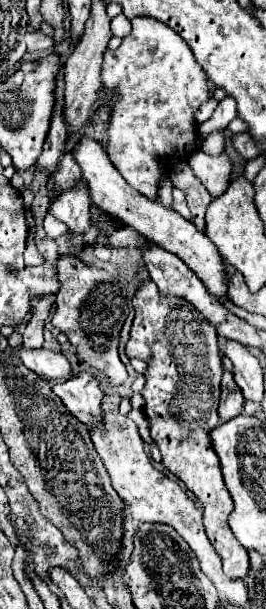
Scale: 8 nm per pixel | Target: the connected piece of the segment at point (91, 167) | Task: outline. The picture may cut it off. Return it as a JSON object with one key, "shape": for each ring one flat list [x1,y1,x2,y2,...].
{"shape":[[84,138,80,140,80,146,76,146,76,152,74,152,74,158,76,162,80,164,82,168,82,176,90,188,90,196,92,196,92,202,102,208,104,212,116,216,124,226,130,226,134,228,136,232,140,232,142,236,150,238,154,244,162,246,164,250,172,252,172,254,178,254,178,258,188,266,192,268,192,272,196,272,196,276,200,278,200,282,204,282,206,290,210,294,214,294,214,298,218,300,228,300,228,280,226,280,226,270,224,270,224,260,222,256,218,254,216,246,188,220,184,220,178,212,174,212,172,208,166,208,162,206,158,200,148,200,144,198,138,190,130,188,128,182,122,178,122,174,114,168,114,164,110,162,108,154,104,152,104,148,90,140,90,138]]}

